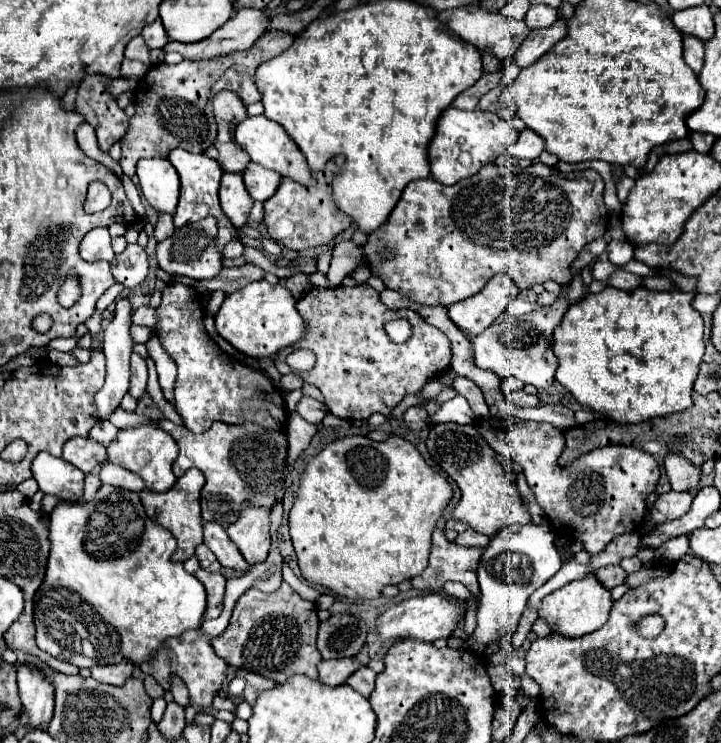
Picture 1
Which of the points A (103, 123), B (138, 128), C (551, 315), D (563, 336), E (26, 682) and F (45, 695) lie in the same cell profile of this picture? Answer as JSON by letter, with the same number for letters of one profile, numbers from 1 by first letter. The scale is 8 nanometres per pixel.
{"A":1,"B":2,"C":3,"D":4,"E":5,"F":5}

